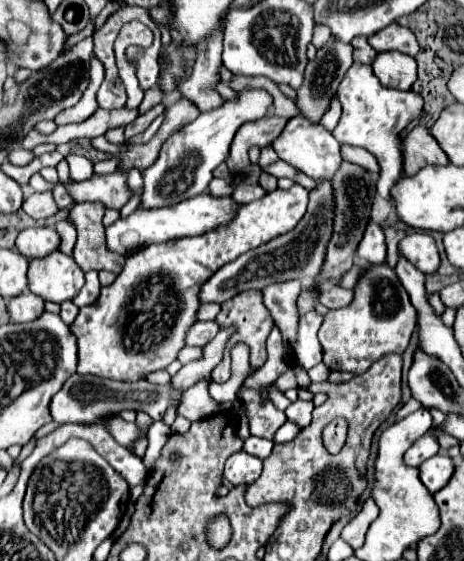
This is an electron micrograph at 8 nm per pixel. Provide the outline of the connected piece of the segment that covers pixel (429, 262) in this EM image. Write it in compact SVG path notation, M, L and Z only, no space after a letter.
M411 233L399 243L399 251L423 273L437 273L441 257L435 239L427 233Z

